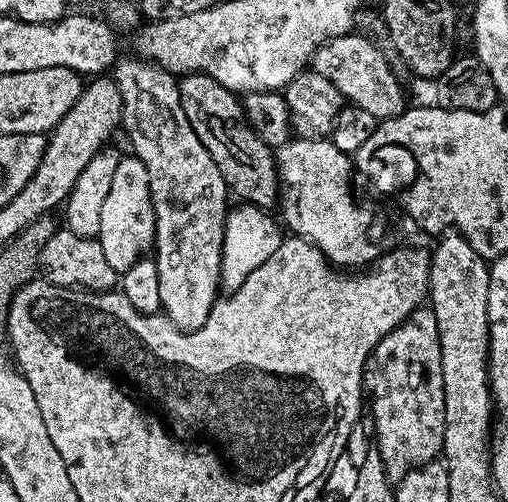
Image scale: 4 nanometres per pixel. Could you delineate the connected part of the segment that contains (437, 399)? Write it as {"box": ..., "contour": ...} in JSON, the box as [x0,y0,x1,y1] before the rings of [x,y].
{"box":[363,308,445,480],"contour":[[[418,308],[409,318],[383,336],[369,354],[365,364],[363,382],[373,389],[373,430],[377,433],[379,459],[390,479],[400,480],[410,470],[434,461],[443,451],[445,431],[445,393],[443,392],[443,360],[439,348],[439,324],[435,324],[432,309]]]}

